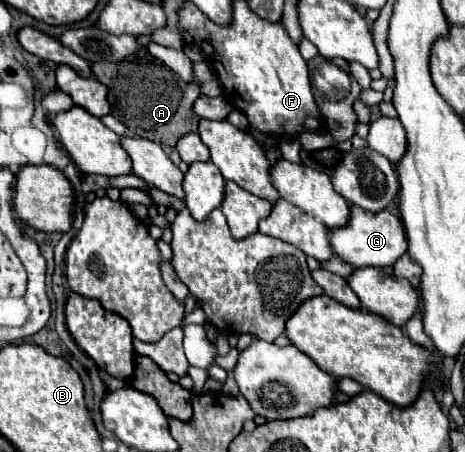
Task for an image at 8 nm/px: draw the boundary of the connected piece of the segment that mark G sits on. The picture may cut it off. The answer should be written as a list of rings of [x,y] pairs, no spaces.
[[[349,205],[349,223],[345,227],[331,229],[329,241],[333,255],[353,267],[391,267],[407,251],[405,229],[395,209],[383,209],[373,213],[357,205]]]

